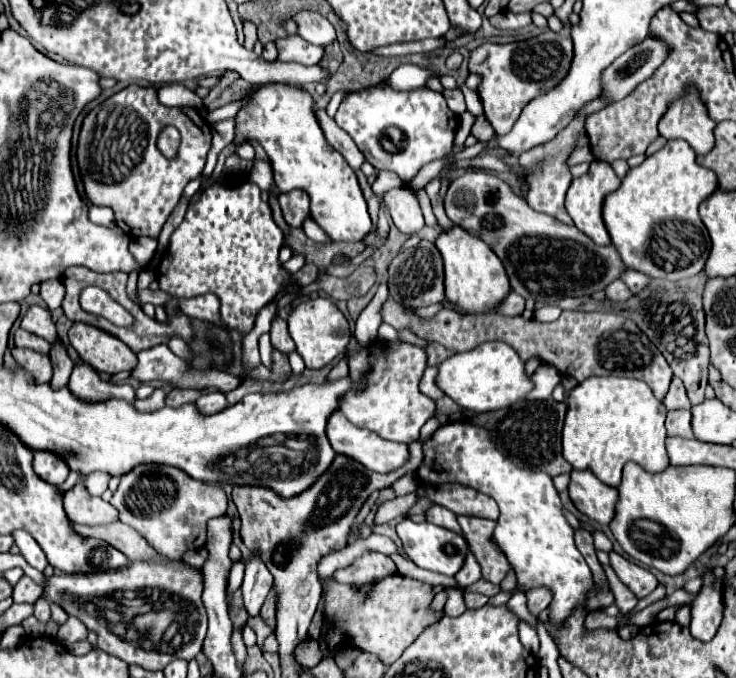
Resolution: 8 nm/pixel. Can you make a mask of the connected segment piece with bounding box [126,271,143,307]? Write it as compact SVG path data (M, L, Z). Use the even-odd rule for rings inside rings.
M138 271L131 272L129 274L128 282L127 282L127 287L126 291L130 299L138 304L140 307L142 307L142 303L139 301L137 297L137 280L138 280Z

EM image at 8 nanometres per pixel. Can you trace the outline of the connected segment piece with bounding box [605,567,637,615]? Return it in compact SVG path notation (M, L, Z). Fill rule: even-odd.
M605 567L605 575L607 575L609 587L611 587L613 595L615 595L615 605L619 607L619 613L621 613L621 615L627 615L627 613L633 611L635 605L637 605L635 595L631 595L631 591L625 589L625 585L617 579L617 575L615 575L615 571L613 571L611 567Z

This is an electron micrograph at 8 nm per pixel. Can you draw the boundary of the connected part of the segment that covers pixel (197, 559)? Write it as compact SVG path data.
M205 548L193 549L186 551L183 554L182 560L186 563L201 568L208 556L208 551Z

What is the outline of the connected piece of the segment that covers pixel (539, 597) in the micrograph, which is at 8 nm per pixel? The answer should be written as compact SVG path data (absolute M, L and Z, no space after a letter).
M537 587L537 589L529 589L527 595L527 605L529 605L529 611L533 615L539 615L539 611L543 611L549 603L551 603L551 591L545 587Z

